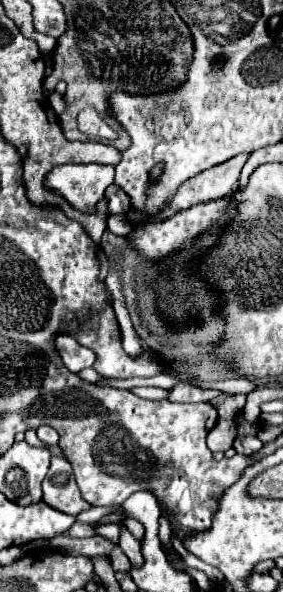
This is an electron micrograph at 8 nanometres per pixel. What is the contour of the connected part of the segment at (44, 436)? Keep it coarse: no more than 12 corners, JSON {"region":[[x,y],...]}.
{"region":[[40,426],[38,438],[44,444],[56,446],[60,440],[52,426]]}

